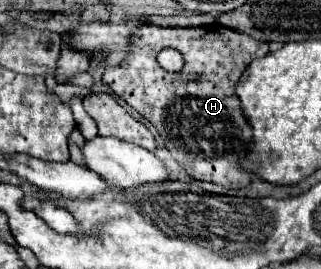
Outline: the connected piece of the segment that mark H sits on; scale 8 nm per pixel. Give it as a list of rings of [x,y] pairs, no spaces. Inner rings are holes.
[[[212,23],[206,27],[192,27],[192,29],[190,27],[164,29],[156,25],[144,25],[138,39],[134,39],[134,55],[130,55],[130,59],[124,59],[116,67],[108,67],[102,81],[158,129],[158,133],[166,143],[166,149],[192,179],[212,181],[226,189],[242,189],[248,187],[248,171],[240,167],[240,161],[244,159],[248,143],[252,139],[252,129],[242,115],[240,99],[234,93],[234,85],[240,79],[242,71],[250,65],[250,61],[264,55],[268,55],[268,43],[256,41],[250,35],[238,31],[230,31],[220,23]],[[166,47],[178,49],[182,53],[184,57],[182,71],[168,73],[158,65],[156,55]]]

